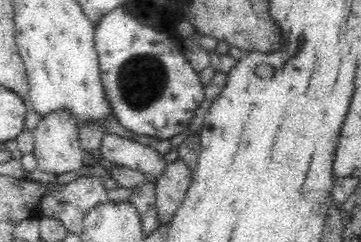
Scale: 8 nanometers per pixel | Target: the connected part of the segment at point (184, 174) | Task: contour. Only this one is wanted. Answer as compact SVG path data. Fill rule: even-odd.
M181 159L167 163L156 183L156 205L160 225L167 225L189 190L193 171Z

